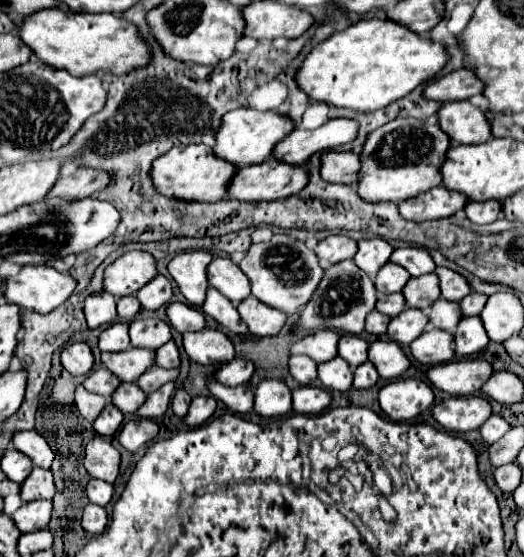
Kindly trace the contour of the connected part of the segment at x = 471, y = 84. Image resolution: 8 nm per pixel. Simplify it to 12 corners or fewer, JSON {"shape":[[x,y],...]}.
{"shape":[[469,69],[443,75],[425,89],[433,101],[481,95],[485,83]]}

